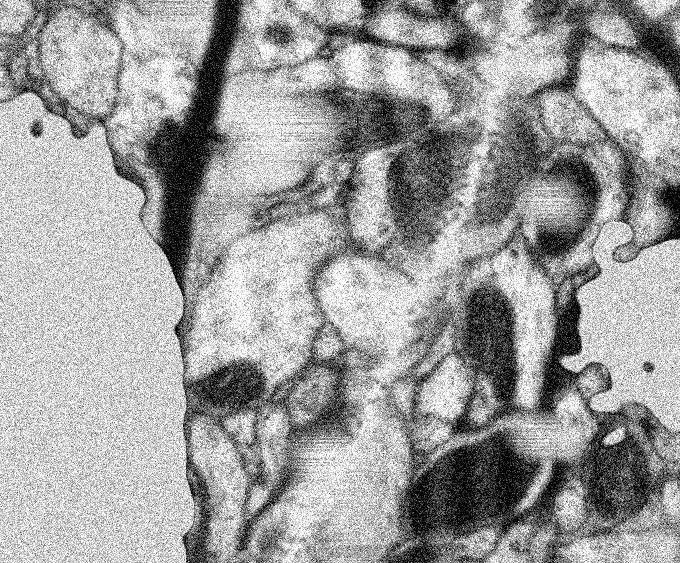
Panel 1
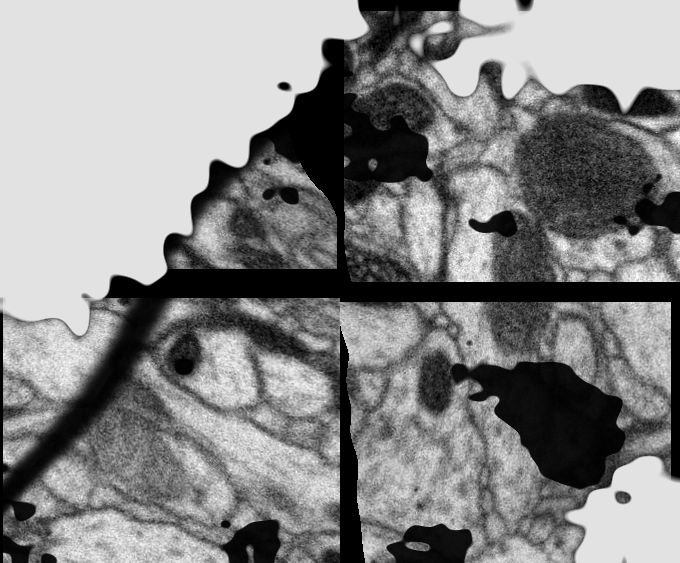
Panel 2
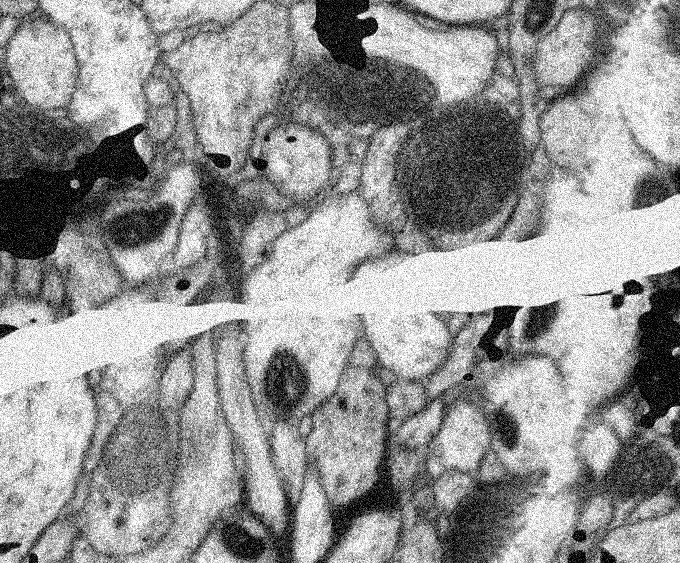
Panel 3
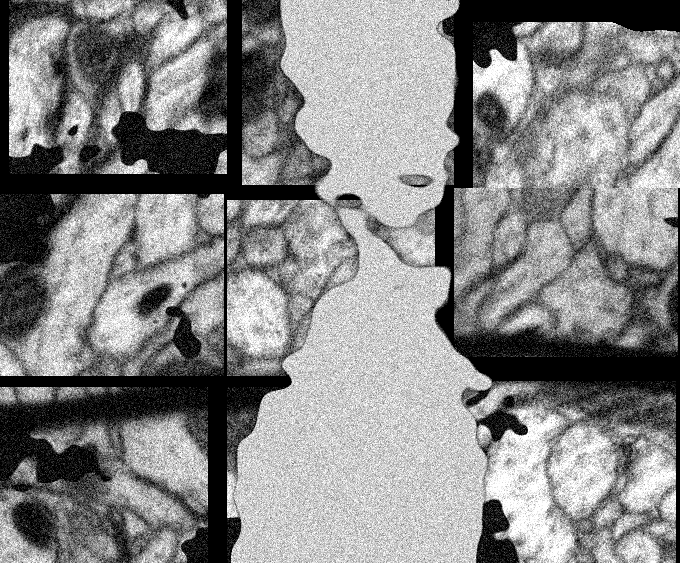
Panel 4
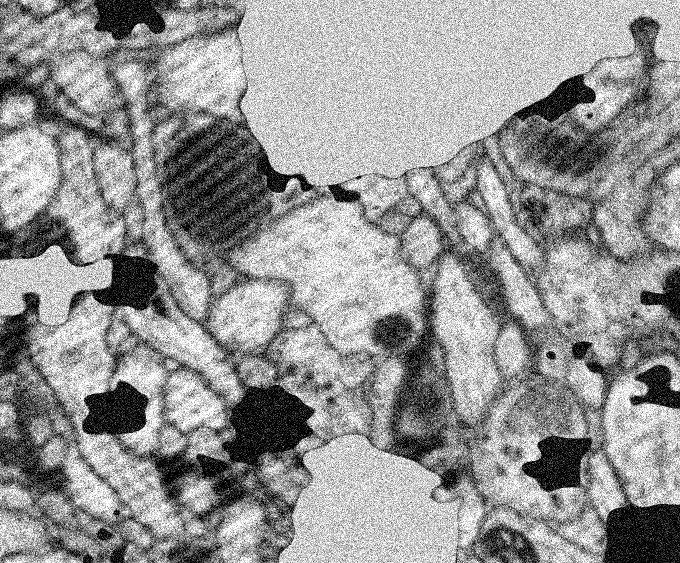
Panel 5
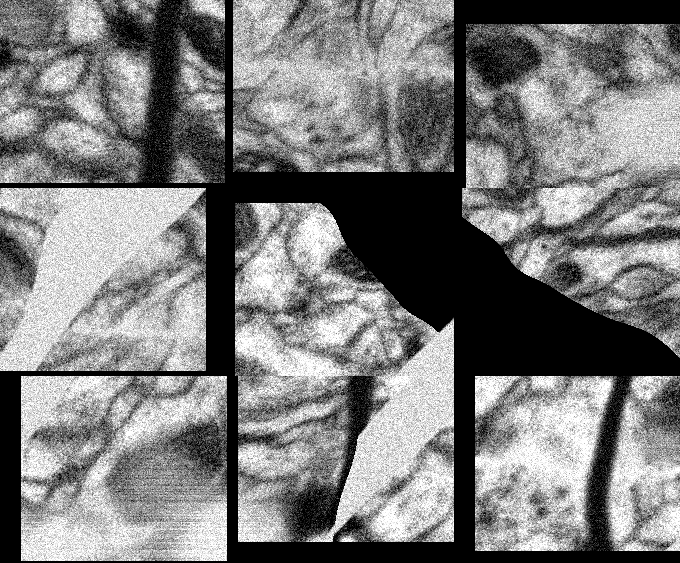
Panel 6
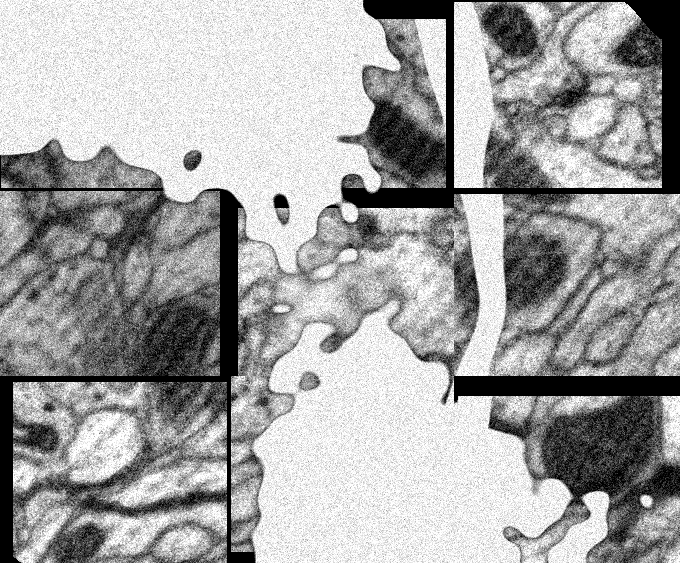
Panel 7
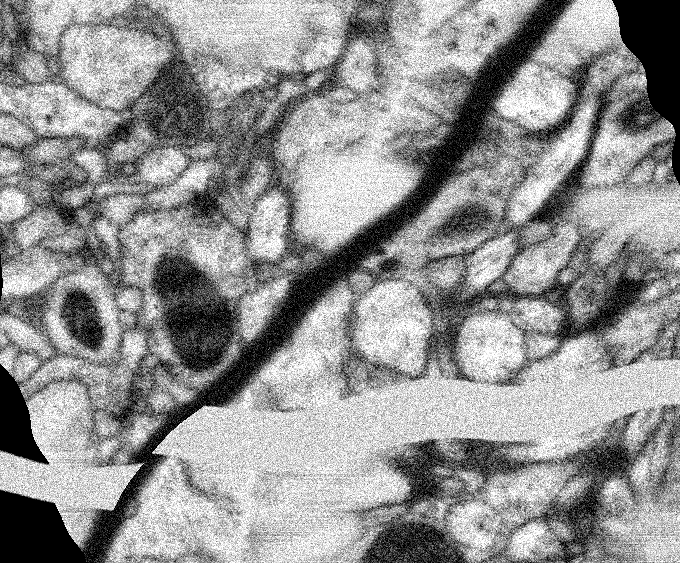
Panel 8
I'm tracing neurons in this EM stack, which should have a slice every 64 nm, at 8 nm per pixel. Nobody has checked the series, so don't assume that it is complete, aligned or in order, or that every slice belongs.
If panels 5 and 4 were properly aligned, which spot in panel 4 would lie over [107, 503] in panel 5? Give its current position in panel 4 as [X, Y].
[183, 30]

